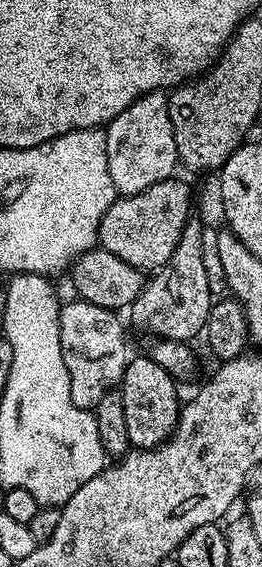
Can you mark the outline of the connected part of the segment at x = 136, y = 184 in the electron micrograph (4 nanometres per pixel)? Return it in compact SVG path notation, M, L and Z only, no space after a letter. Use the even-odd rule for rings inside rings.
M164 91L141 96L134 104L127 106L123 114L109 121L104 133L107 170L121 196L134 196L147 190L147 186L155 186L155 182L168 180L176 173L173 171L179 168L169 98Z

